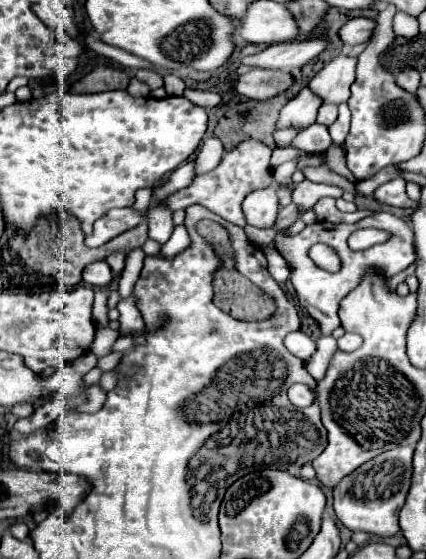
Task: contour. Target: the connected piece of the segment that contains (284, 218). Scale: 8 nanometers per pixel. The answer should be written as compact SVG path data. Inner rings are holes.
M291 203L287 207L281 207L277 223L275 223L275 229L287 229L289 223L293 223L297 219L299 219L299 207L295 203Z

